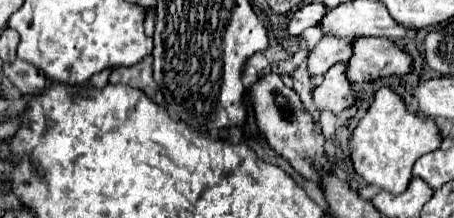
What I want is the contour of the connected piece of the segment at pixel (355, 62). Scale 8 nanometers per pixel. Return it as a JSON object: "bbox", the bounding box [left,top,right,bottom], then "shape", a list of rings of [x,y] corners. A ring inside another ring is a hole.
{"bbox":[346,38,412,84],"shape":[[[356,38],[352,58],[346,62],[346,78],[362,84],[382,76],[404,76],[412,68],[412,58],[388,38]]]}

